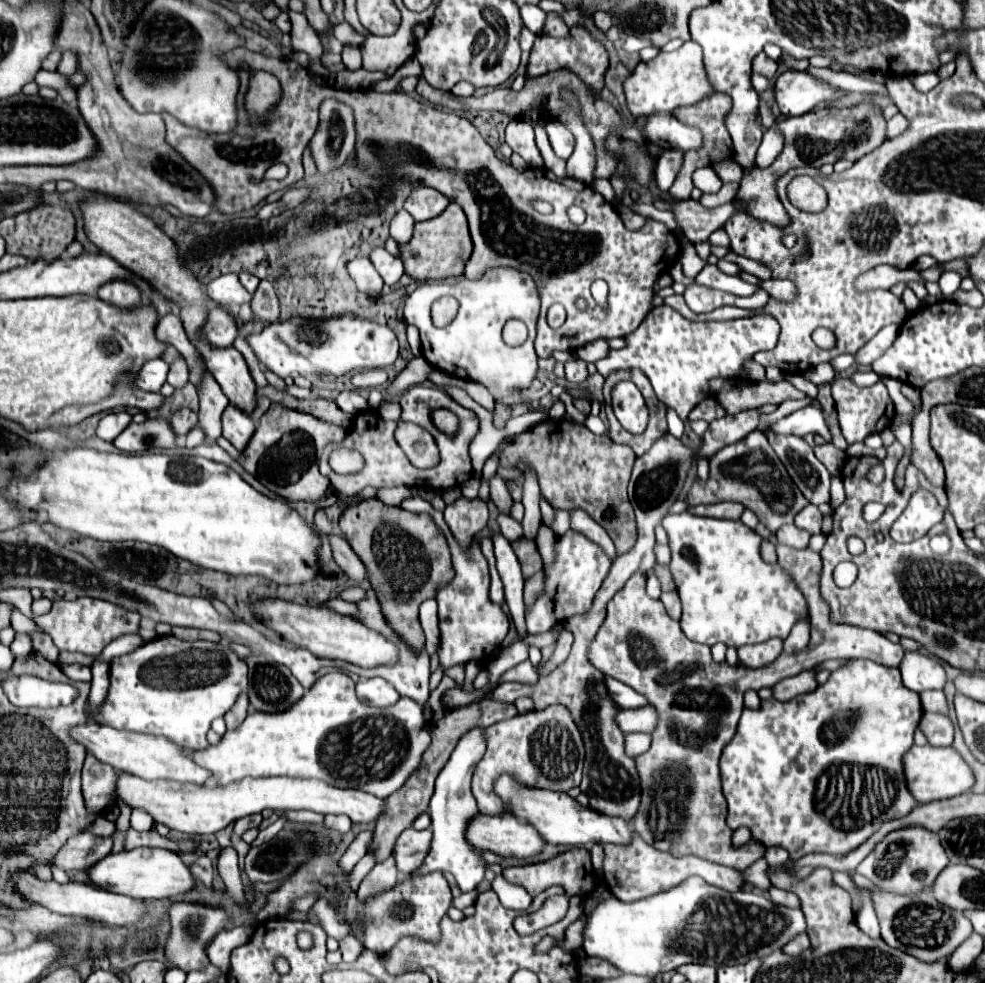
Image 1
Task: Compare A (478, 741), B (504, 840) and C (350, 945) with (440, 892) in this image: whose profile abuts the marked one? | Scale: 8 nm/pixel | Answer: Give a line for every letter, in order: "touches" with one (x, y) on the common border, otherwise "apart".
A: touches (428, 873)
B: apart
C: touches (356, 937)

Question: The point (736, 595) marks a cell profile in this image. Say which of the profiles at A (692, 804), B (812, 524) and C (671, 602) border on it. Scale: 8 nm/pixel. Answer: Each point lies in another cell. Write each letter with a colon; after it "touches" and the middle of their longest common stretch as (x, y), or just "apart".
A: touches (796, 586)
B: apart
C: touches (680, 605)

